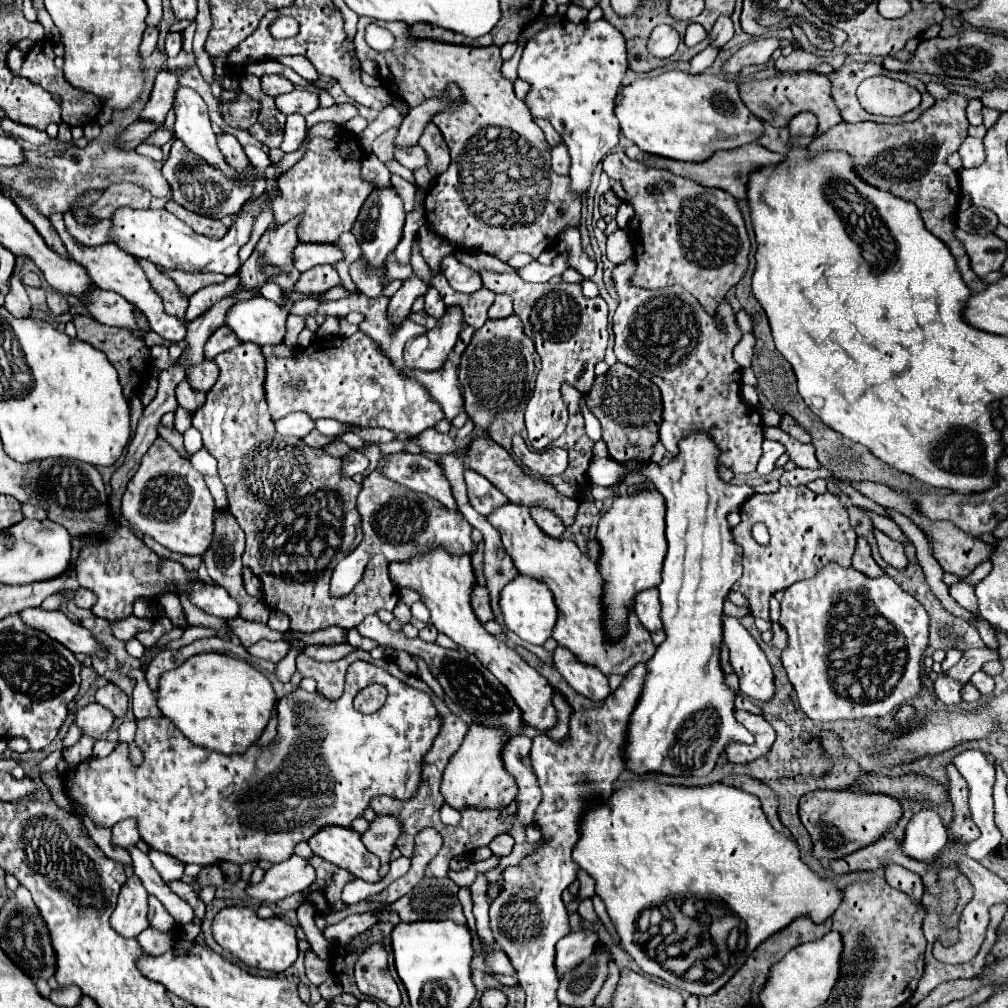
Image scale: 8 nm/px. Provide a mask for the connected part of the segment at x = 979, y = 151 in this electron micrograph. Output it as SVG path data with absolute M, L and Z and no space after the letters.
M966 137L964 143L958 149L960 157L962 157L962 167L964 169L972 169L984 163L984 145L982 139L974 139L974 137Z

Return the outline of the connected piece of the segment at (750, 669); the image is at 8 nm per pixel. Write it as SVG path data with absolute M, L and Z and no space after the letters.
M724 617L724 643L730 649L730 663L740 677L740 693L756 701L770 701L776 693L774 673L754 637L734 617Z

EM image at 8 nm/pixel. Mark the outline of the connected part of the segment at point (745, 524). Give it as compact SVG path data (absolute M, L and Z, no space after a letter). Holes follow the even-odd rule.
M780 487L776 493L772 495L752 495L746 499L746 503L740 509L742 513L742 521L738 527L732 529L734 541L744 549L744 575L734 583L734 589L740 591L748 601L750 601L750 613L754 617L762 617L762 619L770 619L768 617L768 601L774 593L788 589L792 583L802 581L802 579L810 579L814 577L824 565L828 563L838 563L842 567L850 567L852 563L852 555L856 551L856 533L850 527L850 519L848 519L848 509L840 503L838 495L832 493L812 493L808 487ZM754 523L766 523L768 531L770 531L770 545L768 547L760 547L752 535L750 529Z

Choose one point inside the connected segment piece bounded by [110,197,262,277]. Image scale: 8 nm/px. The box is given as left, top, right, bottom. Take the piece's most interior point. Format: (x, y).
(153, 234)

